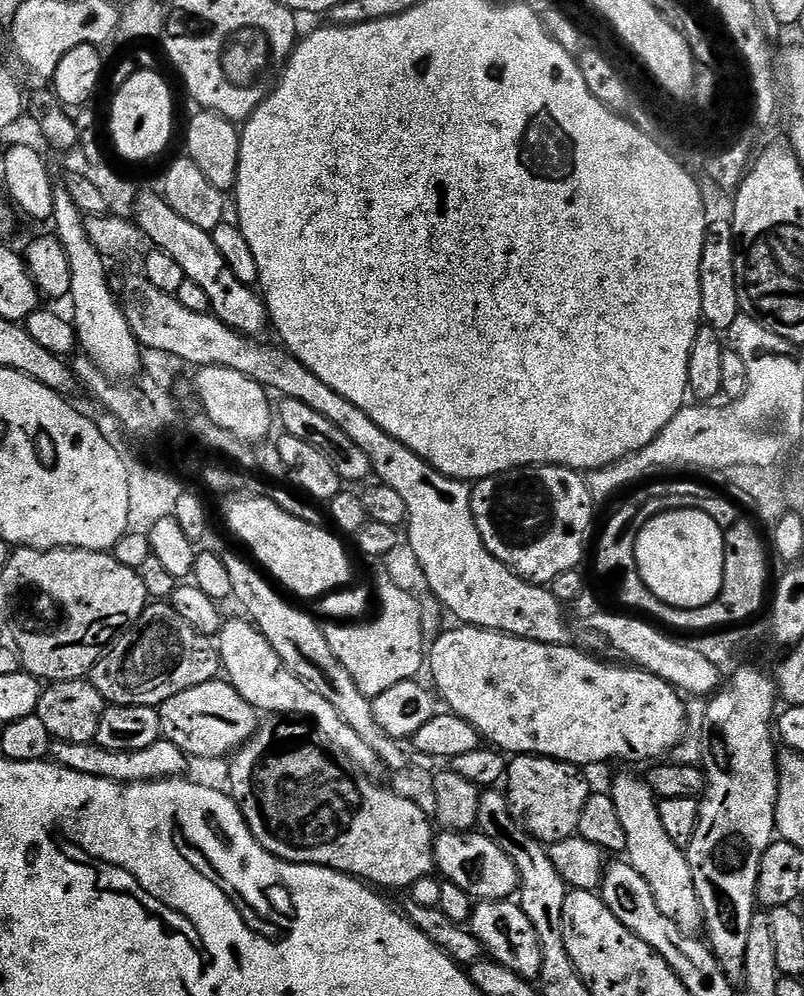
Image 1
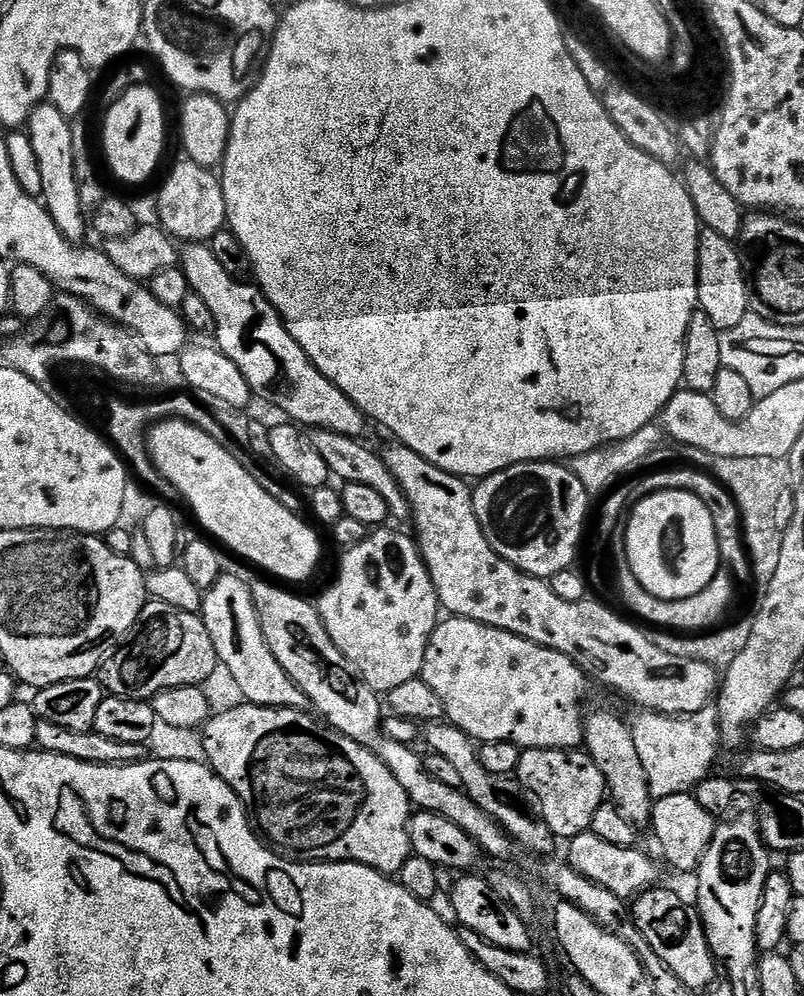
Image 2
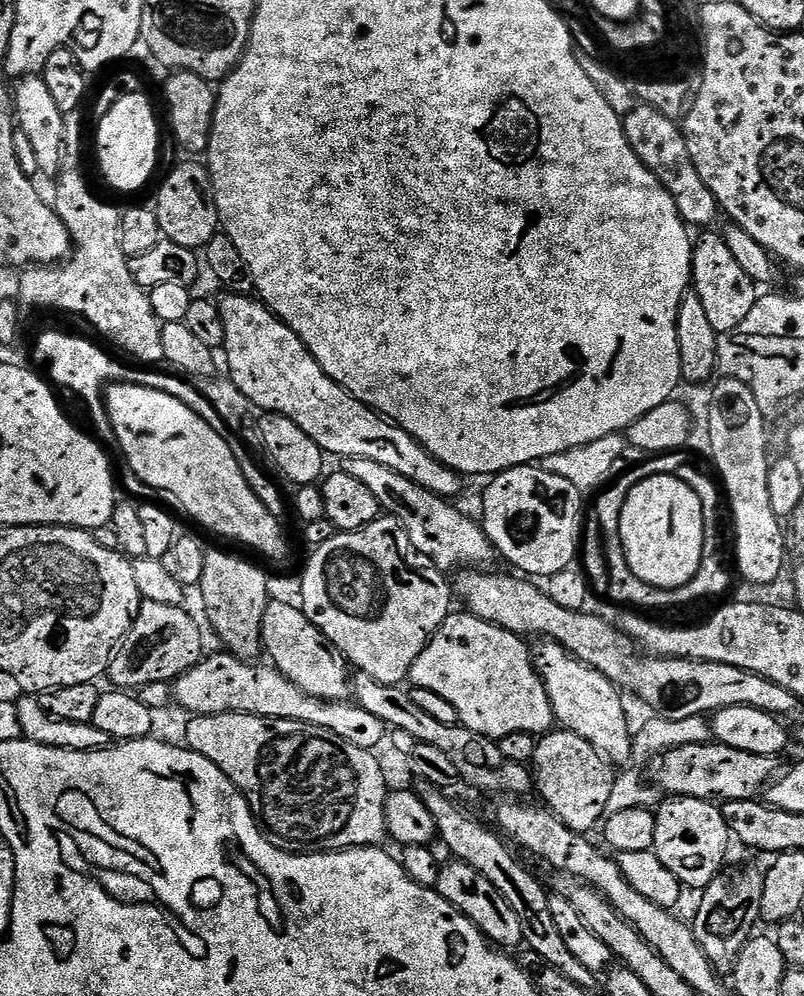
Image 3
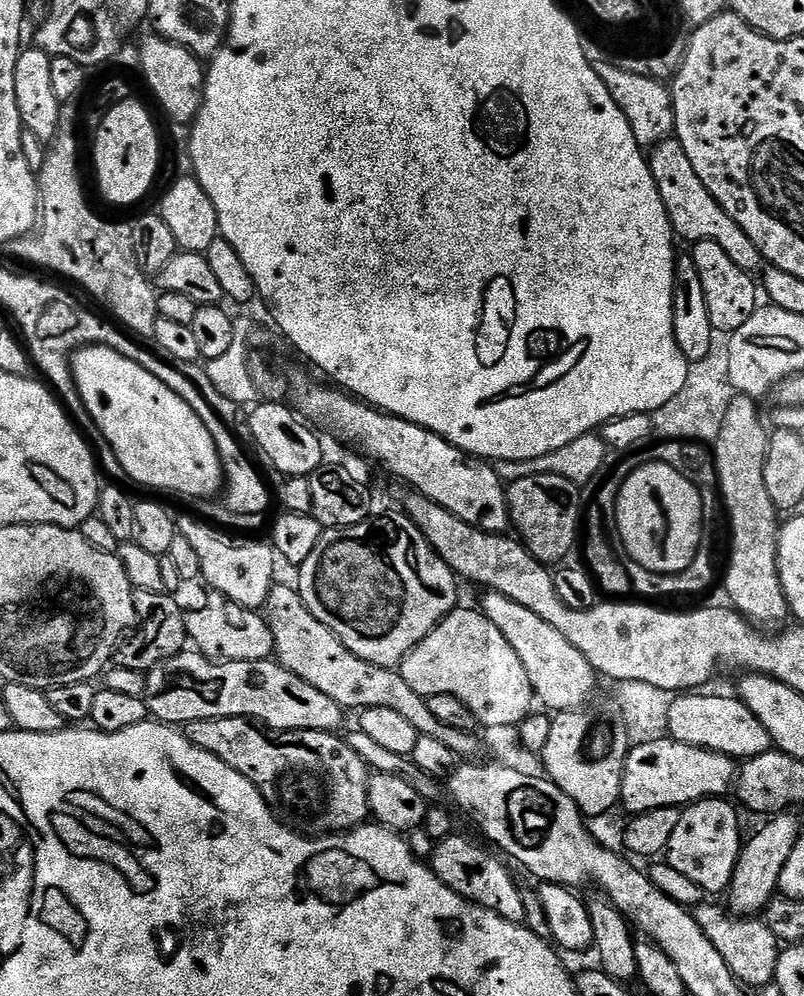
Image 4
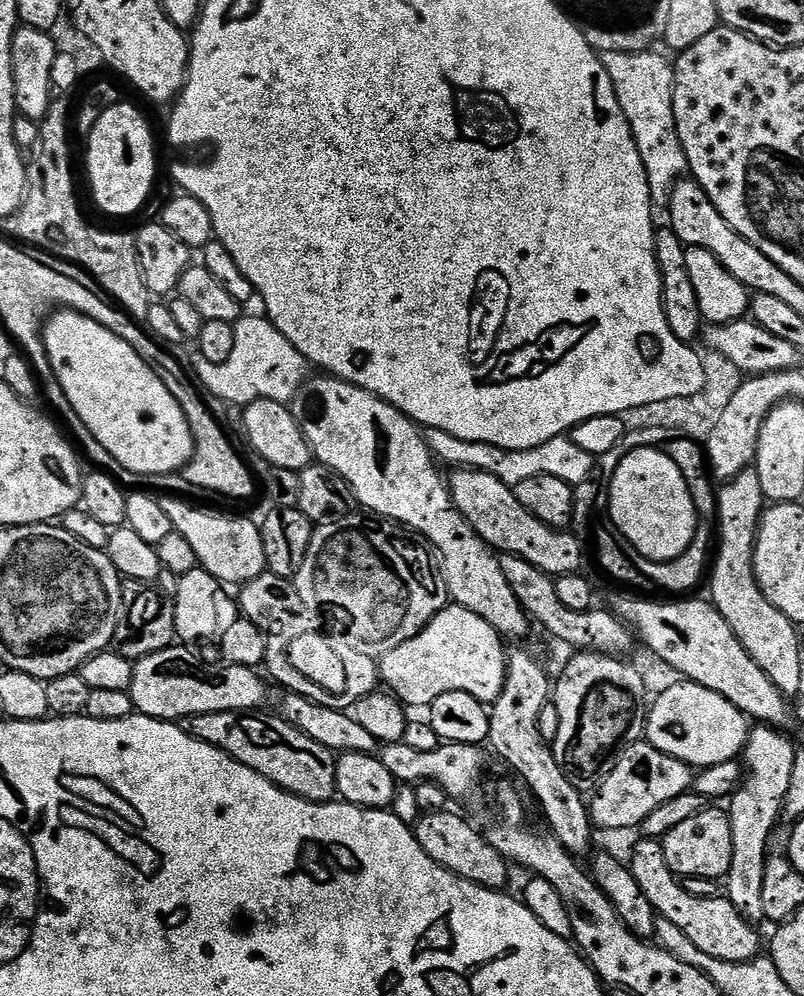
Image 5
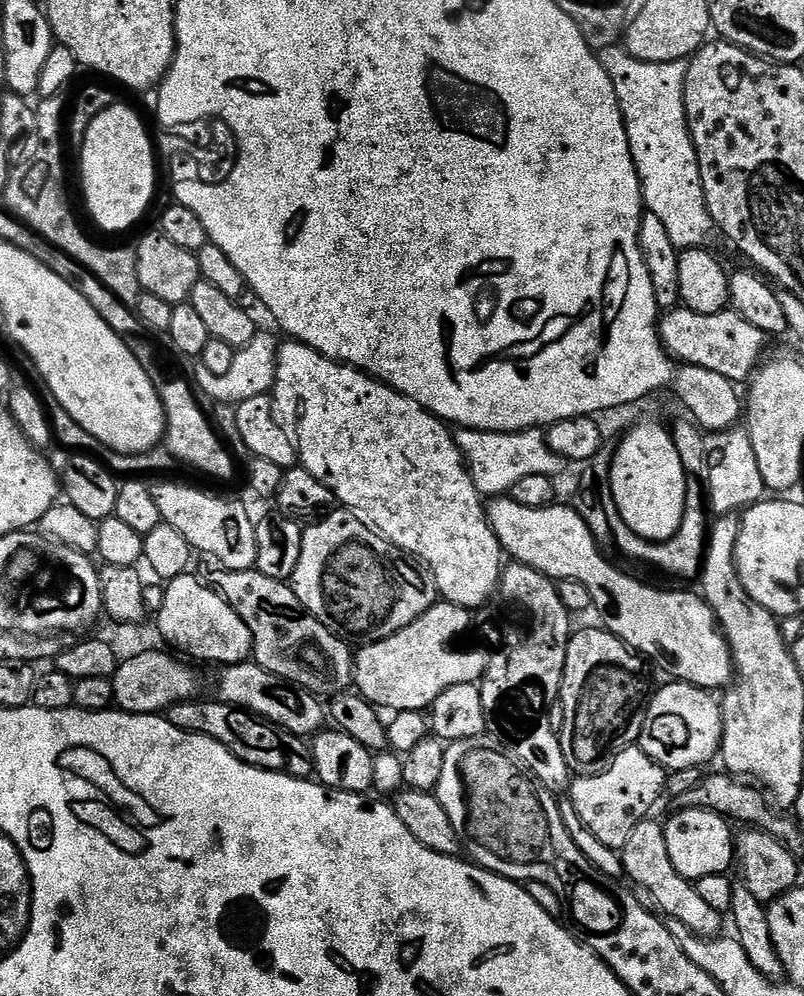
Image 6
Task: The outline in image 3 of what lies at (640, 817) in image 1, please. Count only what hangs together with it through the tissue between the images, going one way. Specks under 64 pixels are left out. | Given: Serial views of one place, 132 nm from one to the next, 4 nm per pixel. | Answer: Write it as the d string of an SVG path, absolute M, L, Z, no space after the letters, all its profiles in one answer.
M545 639L537 644L540 645L531 649L532 662L546 686L552 702L552 712L556 715L556 724L565 732L586 738L586 742L590 742L590 746L594 746L594 750L615 767L622 768L619 766L630 764L633 759L633 735L626 723L621 689L600 671L569 654L561 644Z

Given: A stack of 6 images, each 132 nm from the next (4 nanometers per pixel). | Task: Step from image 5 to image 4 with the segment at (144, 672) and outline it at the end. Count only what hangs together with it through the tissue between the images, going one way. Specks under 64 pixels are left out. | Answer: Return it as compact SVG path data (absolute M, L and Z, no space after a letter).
M177 654L167 659L163 666L153 667L147 681L147 706L149 713L159 723L169 726L187 726L196 720L215 720L222 717L244 717L260 721L272 731L331 731L336 732L344 722L345 713L339 704L331 703L328 696L310 683L279 666L274 660L231 660L216 665L207 656Z

